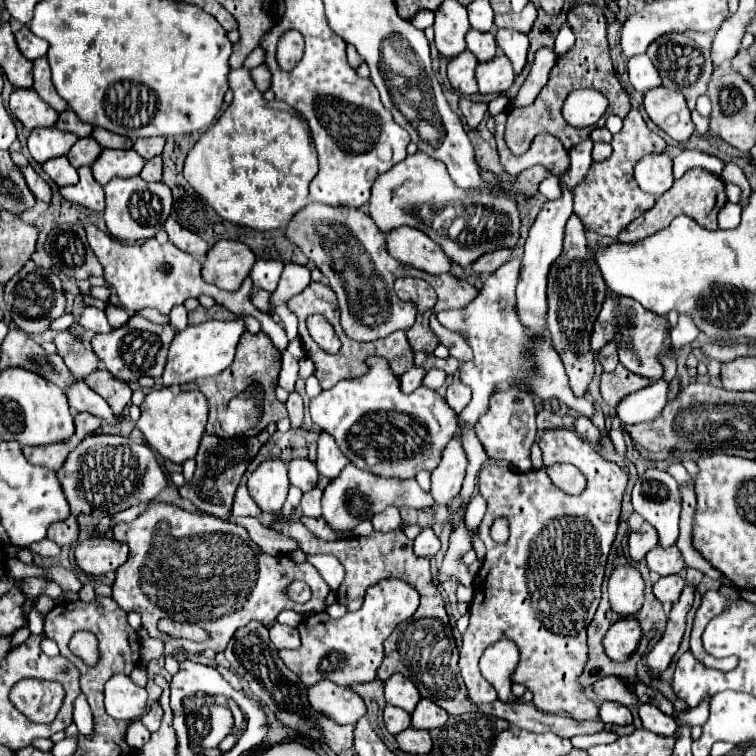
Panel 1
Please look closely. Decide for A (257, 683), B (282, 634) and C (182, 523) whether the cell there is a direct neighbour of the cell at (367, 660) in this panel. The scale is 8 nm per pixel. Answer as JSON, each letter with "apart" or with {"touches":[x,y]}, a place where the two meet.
{"A":{"touches":[291,670]},"B":{"touches":[299,642]},"C":{"touches":[314,613]}}

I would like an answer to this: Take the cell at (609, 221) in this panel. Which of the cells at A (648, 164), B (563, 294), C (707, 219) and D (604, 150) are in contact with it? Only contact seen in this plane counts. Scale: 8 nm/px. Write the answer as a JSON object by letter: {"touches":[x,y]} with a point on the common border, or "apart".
{"A":{"touches":[634,176]},"B":{"touches":[580,220]},"C":{"touches":[636,217]},"D":{"touches":[607,157]}}

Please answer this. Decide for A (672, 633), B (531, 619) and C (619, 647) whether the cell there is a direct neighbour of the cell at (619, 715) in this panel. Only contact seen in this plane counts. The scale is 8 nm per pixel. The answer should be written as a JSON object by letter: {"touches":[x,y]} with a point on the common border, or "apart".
{"A":"apart","B":{"touches":[598,711]},"C":"apart"}

